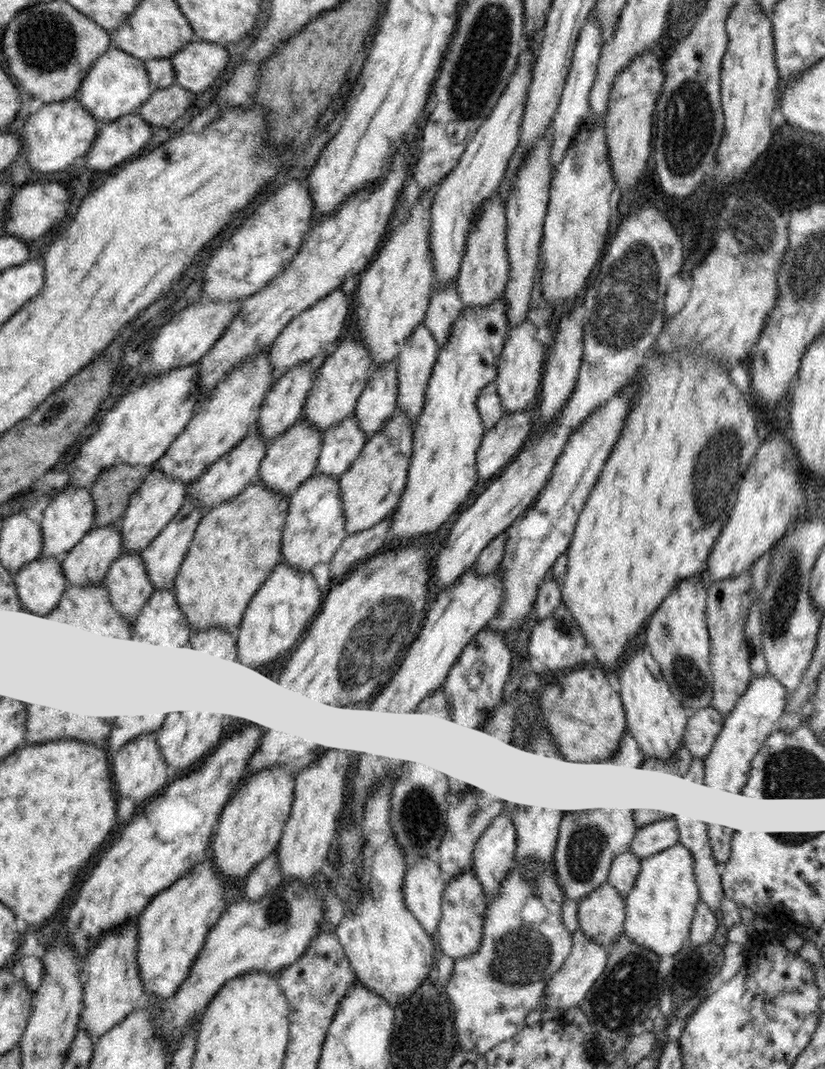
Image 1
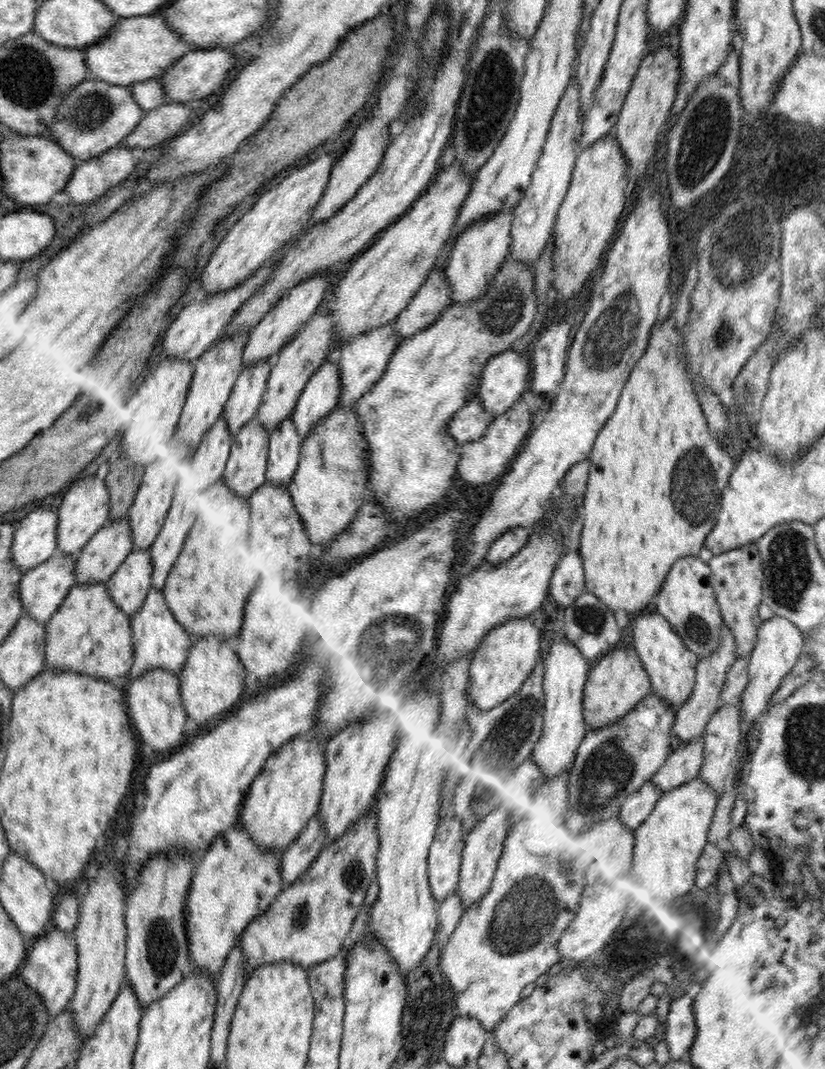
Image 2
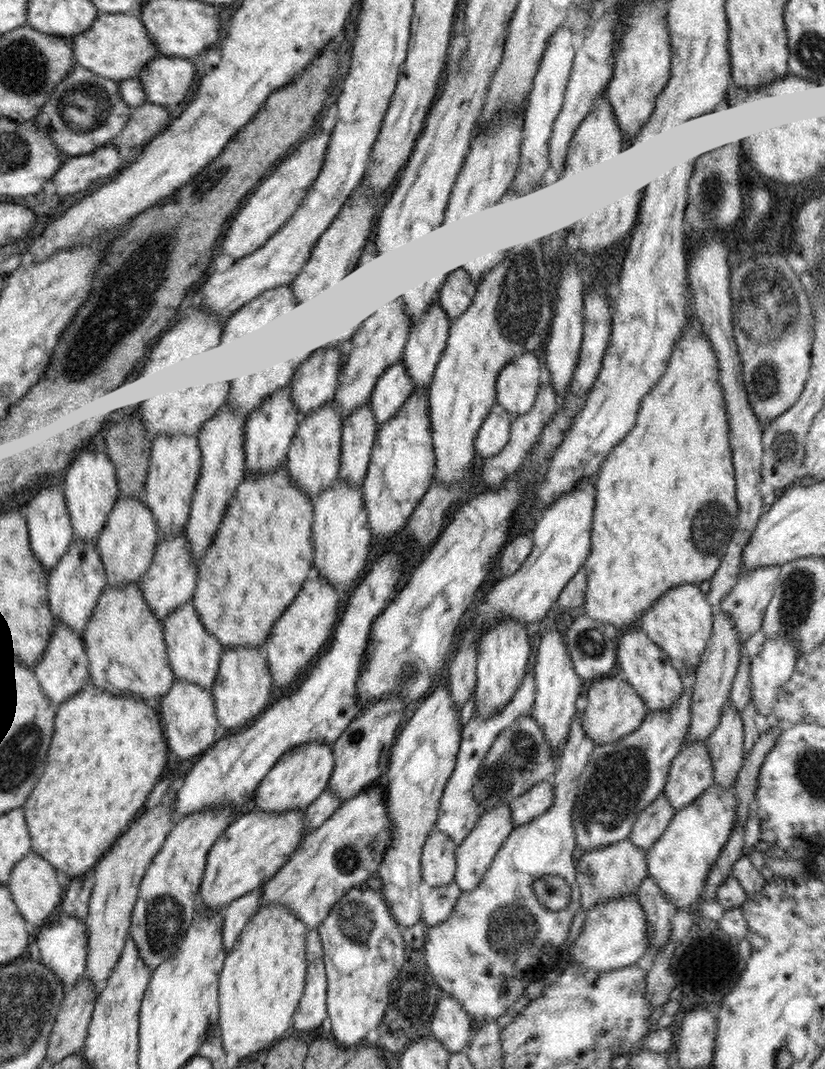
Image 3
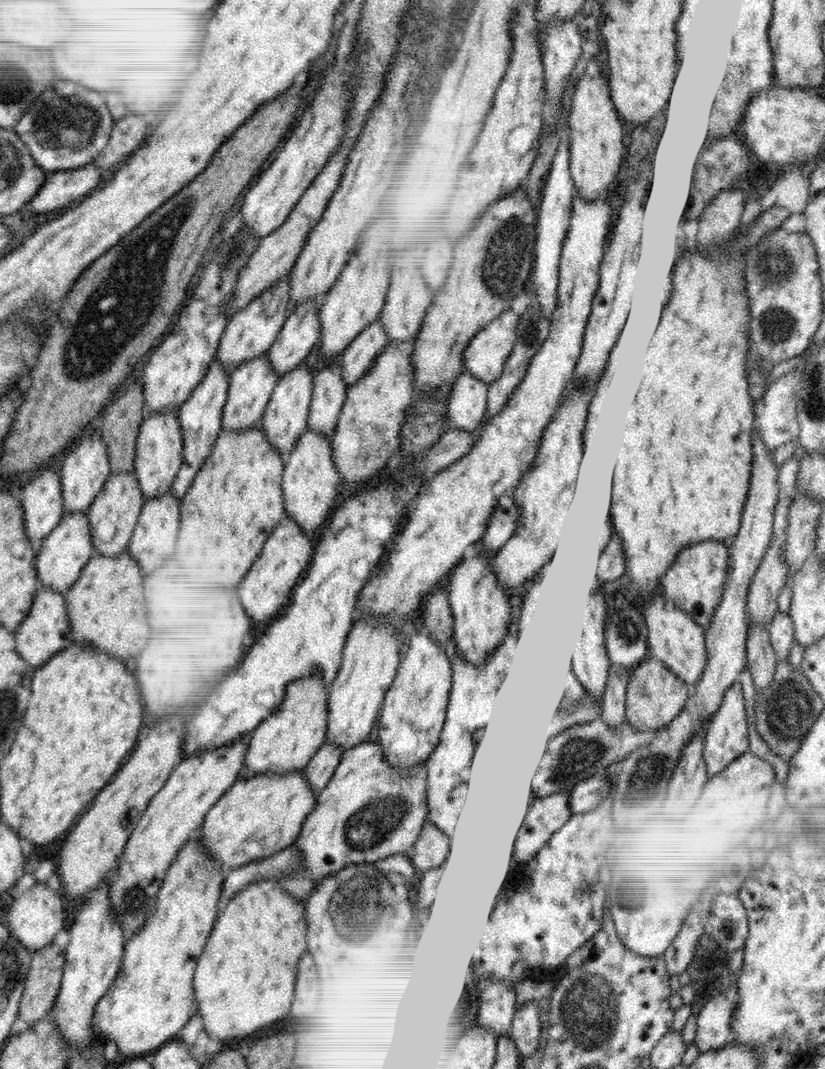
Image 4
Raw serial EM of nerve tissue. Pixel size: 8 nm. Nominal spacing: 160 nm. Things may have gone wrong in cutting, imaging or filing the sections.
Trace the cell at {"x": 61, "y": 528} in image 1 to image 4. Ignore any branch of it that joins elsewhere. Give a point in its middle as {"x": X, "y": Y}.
{"x": 83, "y": 474}

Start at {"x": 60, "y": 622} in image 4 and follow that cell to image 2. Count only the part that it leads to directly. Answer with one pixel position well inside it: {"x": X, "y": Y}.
{"x": 22, "y": 655}

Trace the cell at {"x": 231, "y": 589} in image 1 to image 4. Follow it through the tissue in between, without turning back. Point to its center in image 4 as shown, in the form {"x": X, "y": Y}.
{"x": 237, "y": 498}

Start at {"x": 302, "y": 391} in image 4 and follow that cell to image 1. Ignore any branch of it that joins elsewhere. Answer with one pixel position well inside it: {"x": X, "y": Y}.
{"x": 290, "y": 462}

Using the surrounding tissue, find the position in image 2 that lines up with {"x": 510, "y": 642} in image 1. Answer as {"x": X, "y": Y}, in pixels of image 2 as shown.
{"x": 528, "y": 647}

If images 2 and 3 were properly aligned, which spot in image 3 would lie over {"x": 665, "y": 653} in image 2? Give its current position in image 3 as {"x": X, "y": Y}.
{"x": 652, "y": 687}

